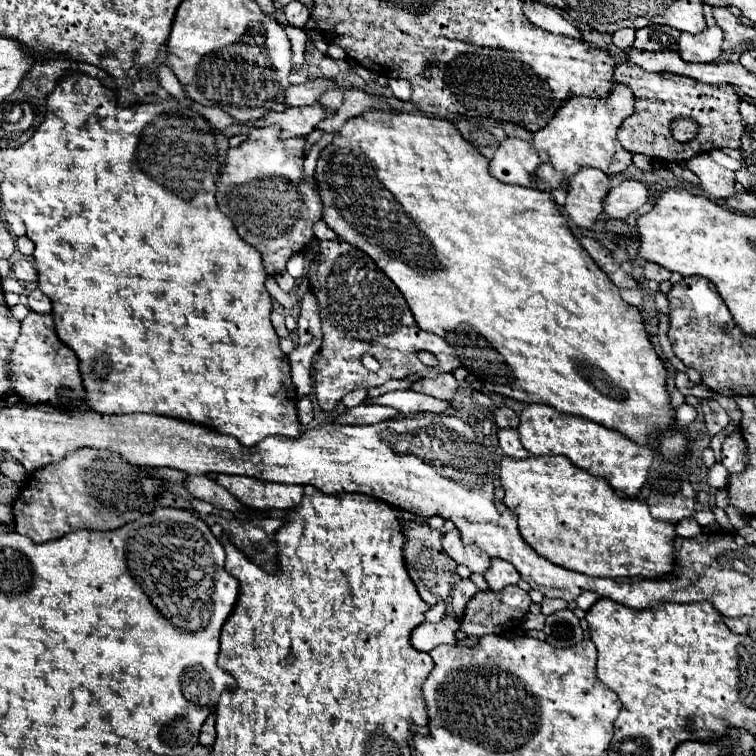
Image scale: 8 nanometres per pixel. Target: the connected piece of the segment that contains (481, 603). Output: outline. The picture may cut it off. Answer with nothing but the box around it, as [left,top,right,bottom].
[460,586,532,636]

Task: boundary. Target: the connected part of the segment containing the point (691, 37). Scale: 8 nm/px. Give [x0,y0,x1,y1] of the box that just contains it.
[678,26,724,62]

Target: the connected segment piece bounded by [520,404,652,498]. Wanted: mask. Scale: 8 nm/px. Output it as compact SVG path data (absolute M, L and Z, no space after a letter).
M528 404L520 412L520 442L532 456L562 454L570 458L572 464L594 476L606 478L614 490L620 490L630 498L638 496L652 466L650 446L638 446L620 432L614 432L580 416L562 414L548 404Z

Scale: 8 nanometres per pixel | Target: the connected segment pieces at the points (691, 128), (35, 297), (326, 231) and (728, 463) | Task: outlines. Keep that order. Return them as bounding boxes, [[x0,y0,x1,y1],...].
[[672,120,696,140],[28,288,52,314],[314,220,338,240],[722,432,748,474]]

